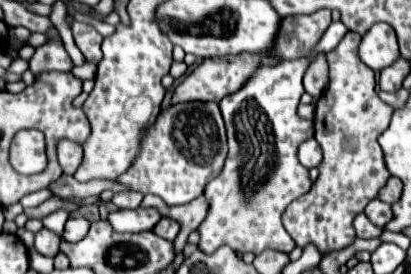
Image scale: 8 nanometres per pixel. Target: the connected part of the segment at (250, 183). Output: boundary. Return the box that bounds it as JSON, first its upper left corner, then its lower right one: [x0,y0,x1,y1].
[199,21,347,255]

